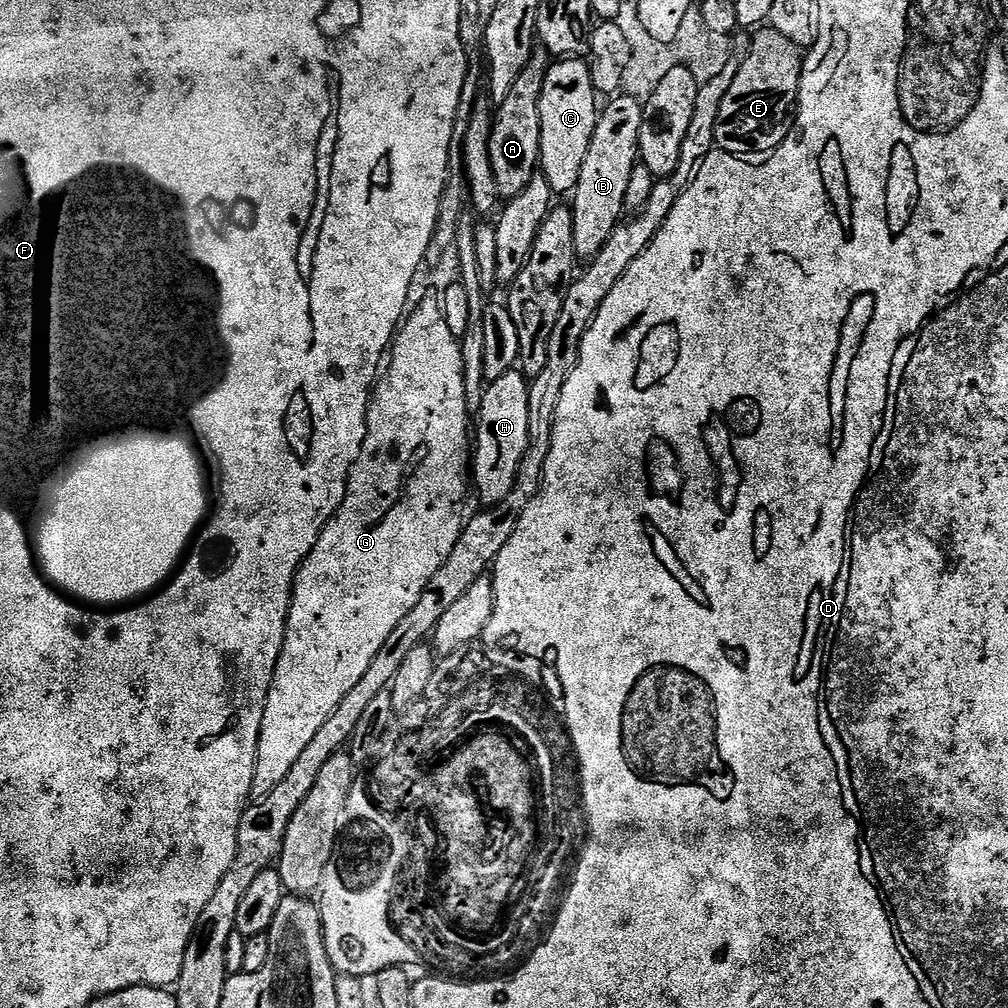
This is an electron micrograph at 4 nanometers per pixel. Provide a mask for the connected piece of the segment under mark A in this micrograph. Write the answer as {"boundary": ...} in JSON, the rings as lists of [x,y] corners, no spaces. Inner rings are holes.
{"boundary":[[[539,54],[533,55],[525,69],[518,75],[517,81],[510,88],[506,100],[495,109],[490,134],[490,166],[494,166],[496,194],[501,201],[507,202],[522,194],[530,186],[533,176],[537,175],[540,162],[540,95],[544,85],[544,75],[548,73],[549,61],[544,61]]]}

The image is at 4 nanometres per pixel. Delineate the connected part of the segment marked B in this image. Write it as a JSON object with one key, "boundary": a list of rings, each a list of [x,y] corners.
{"boundary":[[[620,94],[608,105],[603,105],[596,118],[596,129],[590,138],[590,150],[586,150],[586,162],[582,162],[582,174],[578,174],[575,192],[570,196],[574,218],[574,246],[577,257],[584,262],[606,246],[610,234],[621,223],[626,209],[626,186],[630,186],[630,174],[640,155],[640,131],[644,105],[631,94]]]}

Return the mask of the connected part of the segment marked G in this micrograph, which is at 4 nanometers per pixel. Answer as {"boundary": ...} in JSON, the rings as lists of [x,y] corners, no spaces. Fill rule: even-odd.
{"boundary":[[[439,314],[420,315],[409,315],[401,323],[390,345],[386,367],[375,385],[368,405],[366,438],[362,442],[360,456],[348,475],[348,492],[342,498],[342,506],[338,506],[338,510],[332,516],[332,521],[322,530],[314,550],[310,550],[310,554],[296,571],[296,581],[292,583],[292,603],[288,605],[284,645],[280,651],[278,666],[274,670],[272,689],[266,698],[266,710],[262,714],[262,730],[258,738],[258,754],[252,783],[253,801],[266,799],[270,790],[274,790],[274,786],[278,786],[278,782],[282,782],[282,778],[290,774],[290,766],[298,762],[302,750],[306,750],[314,734],[318,734],[318,729],[325,724],[326,718],[330,718],[330,714],[338,710],[342,698],[346,698],[346,694],[350,694],[350,690],[354,690],[355,684],[362,679],[362,674],[370,670],[370,662],[374,662],[374,654],[382,650],[386,638],[390,638],[390,633],[394,631],[394,626],[398,626],[398,622],[402,622],[402,618],[406,618],[406,614],[410,614],[410,610],[418,606],[418,598],[422,598],[430,578],[434,578],[442,562],[450,558],[450,550],[454,550],[460,537],[462,527],[460,503],[464,500],[464,479],[466,482],[470,476],[470,426],[468,430],[468,388],[464,385],[464,356],[460,353],[461,341],[452,336],[450,329],[446,327],[446,318],[442,318]]]}

